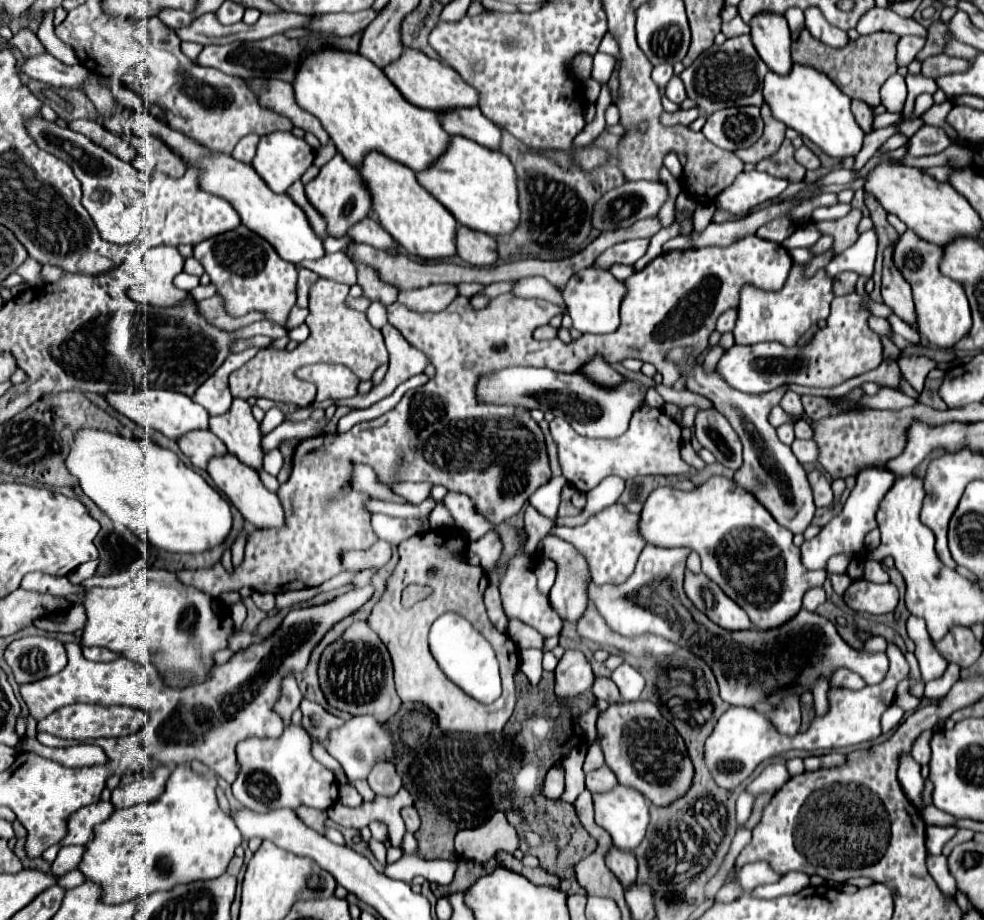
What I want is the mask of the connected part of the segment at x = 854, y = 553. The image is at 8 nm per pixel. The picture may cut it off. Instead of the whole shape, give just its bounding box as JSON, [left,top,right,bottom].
[801,469,895,570]

